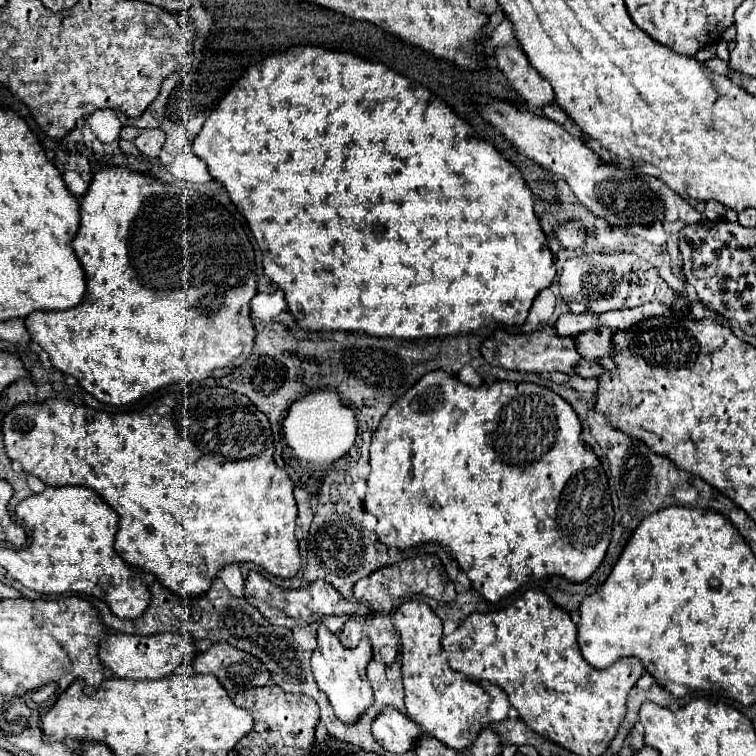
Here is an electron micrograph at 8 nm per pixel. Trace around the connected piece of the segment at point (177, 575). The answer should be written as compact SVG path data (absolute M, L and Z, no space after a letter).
M183 386L177 392L169 392L167 396L161 396L159 400L151 402L143 410L137 412L119 412L119 414L109 414L109 412L97 412L87 406L77 406L71 400L61 400L61 398L49 398L45 402L37 404L19 404L13 410L7 412L3 418L3 440L5 440L5 450L11 460L17 460L27 474L33 474L41 478L49 486L87 486L101 494L101 498L117 512L119 516L119 530L115 536L115 550L117 554L127 562L135 564L147 572L153 572L163 586L175 590L181 596L199 596L209 590L211 580L215 574L225 566L225 564L239 564L239 562L255 562L265 568L265 572L281 578L293 578L297 570L301 568L301 558L299 558L299 546L295 538L295 518L297 518L297 502L293 496L293 482L289 480L287 472L277 468L273 460L273 436L271 436L271 426L269 420L263 412L257 410L257 406L243 394L235 394L229 388L223 386L191 386L187 392L183 392Z

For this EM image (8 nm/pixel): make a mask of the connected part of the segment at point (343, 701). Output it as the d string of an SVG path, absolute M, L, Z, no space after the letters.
M323 624L317 630L317 648L311 656L311 668L317 686L327 694L335 716L345 724L353 724L359 720L359 714L373 702L371 684L365 676L365 666L371 660L371 642L363 636L357 648L345 648L339 638L329 632Z

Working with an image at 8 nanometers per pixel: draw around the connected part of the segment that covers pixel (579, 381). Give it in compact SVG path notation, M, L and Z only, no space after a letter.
M573 374L573 376L571 376L571 380L567 382L567 386L593 398L593 396L595 396L595 392L597 392L597 378L581 378L581 376Z

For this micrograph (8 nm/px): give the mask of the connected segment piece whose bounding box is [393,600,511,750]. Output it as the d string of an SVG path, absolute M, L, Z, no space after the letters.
M403 602L395 610L393 620L401 636L401 670L407 714L421 726L423 732L455 750L463 750L471 746L481 728L507 718L511 704L507 702L507 694L503 694L499 686L489 682L481 684L479 680L469 682L465 674L451 670L451 666L441 658L443 622L425 602Z

